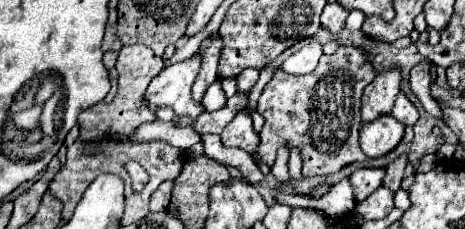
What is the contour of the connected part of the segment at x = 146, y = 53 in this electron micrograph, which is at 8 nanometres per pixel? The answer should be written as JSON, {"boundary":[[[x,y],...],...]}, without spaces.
{"boundary":[[[143,44],[123,46],[115,64],[119,75],[117,96],[115,96],[115,100],[113,100],[111,104],[97,102],[97,104],[89,106],[87,110],[83,110],[83,112],[79,114],[79,128],[81,128],[79,144],[91,142],[91,140],[103,140],[107,132],[125,136],[125,134],[133,132],[139,124],[155,120],[155,116],[153,116],[151,112],[145,112],[145,108],[141,108],[141,100],[143,100],[145,88],[149,86],[149,80],[151,80],[157,72],[161,72],[163,66],[165,66],[163,60],[157,58],[151,48],[147,48],[147,46],[143,46]]]}

